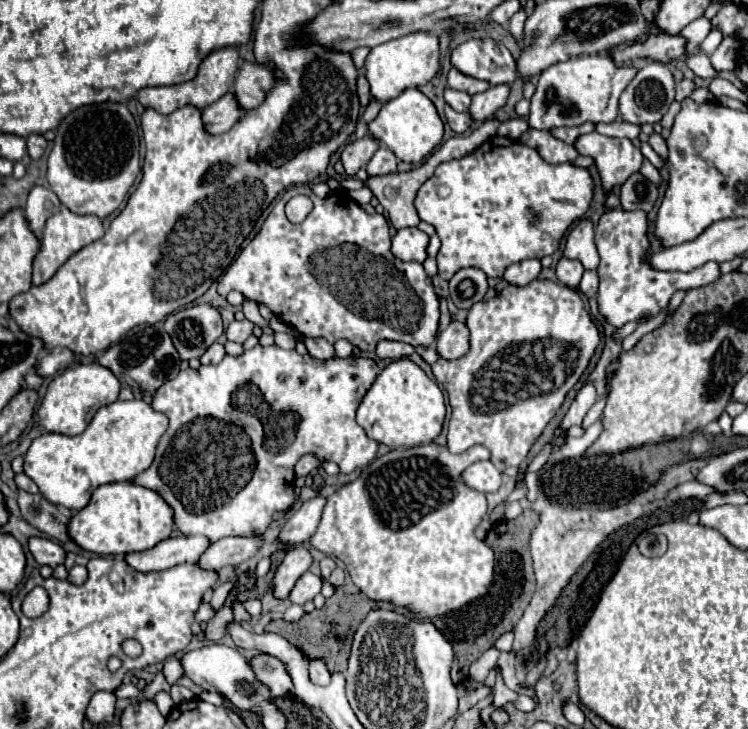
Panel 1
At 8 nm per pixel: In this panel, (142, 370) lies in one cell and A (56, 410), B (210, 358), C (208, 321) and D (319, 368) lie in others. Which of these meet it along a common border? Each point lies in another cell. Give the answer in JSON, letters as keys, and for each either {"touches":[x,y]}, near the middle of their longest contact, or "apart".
{"A":{"touches":[110,370]},"B":"apart","C":{"touches":[172,342]},"D":{"touches":[165,382]}}

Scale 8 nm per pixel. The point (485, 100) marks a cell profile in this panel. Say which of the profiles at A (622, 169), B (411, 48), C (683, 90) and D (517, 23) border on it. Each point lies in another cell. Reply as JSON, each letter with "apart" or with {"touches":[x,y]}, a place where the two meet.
{"A":"apart","B":"apart","C":"apart","D":"apart"}

